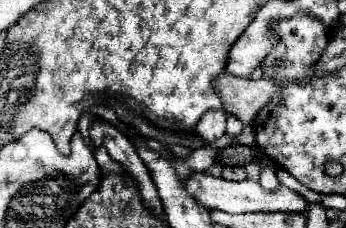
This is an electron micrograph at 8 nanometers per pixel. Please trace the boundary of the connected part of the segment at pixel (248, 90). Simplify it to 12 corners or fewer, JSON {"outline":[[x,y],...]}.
{"outline":[[232,74],[216,80],[226,110],[250,124],[272,94],[276,78],[240,80]]}

